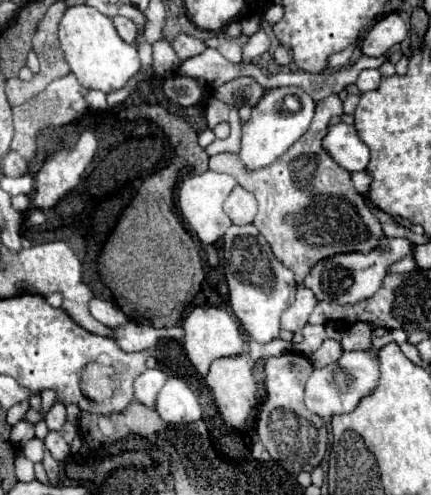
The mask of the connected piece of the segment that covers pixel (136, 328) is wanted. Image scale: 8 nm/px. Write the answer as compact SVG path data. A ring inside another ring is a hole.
M127 323L121 327L113 327L113 341L127 353L152 349L160 338L166 337L180 342L184 335L184 329L181 326L177 329L153 329L145 324Z

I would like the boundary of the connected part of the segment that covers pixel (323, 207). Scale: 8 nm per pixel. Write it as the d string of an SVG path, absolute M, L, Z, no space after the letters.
M329 95L327 99L317 101L315 117L307 133L277 161L259 171L245 171L235 153L209 157L211 171L233 175L241 187L255 195L259 211L253 223L269 241L275 257L293 269L297 283L301 283L321 259L333 257L337 253L371 253L385 237L379 217L355 191L351 173L337 165L323 149L321 141L327 135L329 119L341 113L343 103L337 95Z

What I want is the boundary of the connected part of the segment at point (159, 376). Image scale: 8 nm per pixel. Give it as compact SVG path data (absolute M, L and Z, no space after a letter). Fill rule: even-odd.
M147 369L133 383L135 401L139 401L139 403L143 403L147 407L153 407L155 397L157 397L157 393L159 393L159 389L161 389L161 385L165 381L167 381L167 375L161 369Z

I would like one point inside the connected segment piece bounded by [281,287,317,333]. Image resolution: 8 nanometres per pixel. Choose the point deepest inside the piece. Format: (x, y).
(294, 319)

